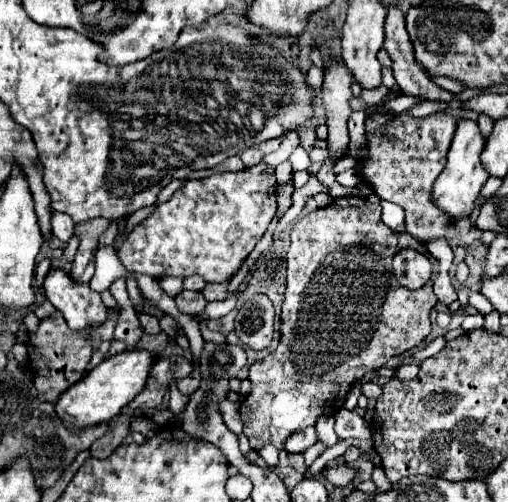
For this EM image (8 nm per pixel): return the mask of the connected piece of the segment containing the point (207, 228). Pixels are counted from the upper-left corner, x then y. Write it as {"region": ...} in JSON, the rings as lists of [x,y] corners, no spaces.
{"region":[[[259,163],[255,167],[237,171],[237,173],[215,173],[205,179],[187,181],[181,189],[177,189],[169,201],[161,203],[153,215],[143,219],[139,225],[133,227],[131,233],[125,235],[117,257],[121,259],[123,267],[131,273],[151,275],[153,279],[161,279],[167,275],[175,277],[191,277],[199,275],[207,283],[225,283],[231,281],[237,271],[241,269],[243,261],[249,257],[257,241],[267,231],[271,219],[277,211],[277,179],[275,167],[267,163]]]}

